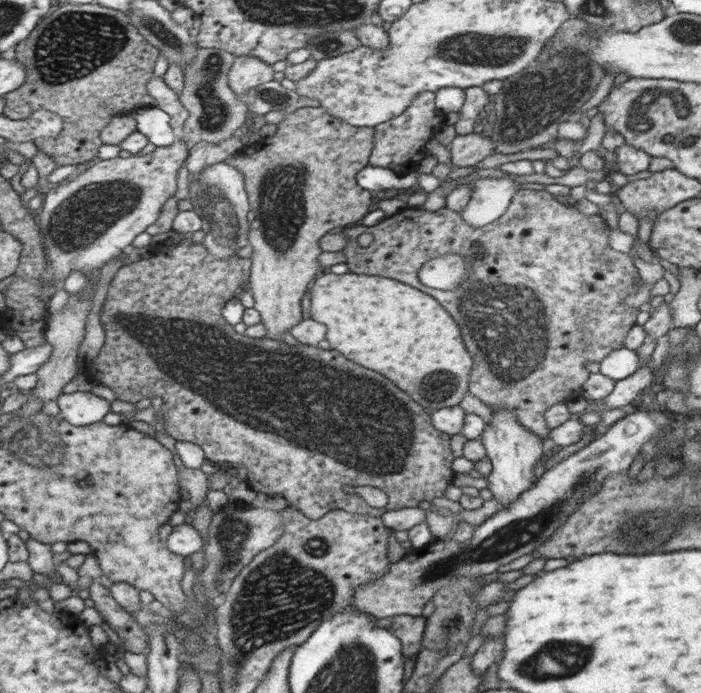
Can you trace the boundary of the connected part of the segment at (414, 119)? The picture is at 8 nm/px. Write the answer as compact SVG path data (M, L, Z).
M422 92L417 95L417 98L412 99L412 103L402 111L401 115L383 122L374 127L374 148L370 153L370 166L380 166L390 168L397 171L399 174L410 174L415 172L419 167L419 162L425 157L424 146L428 139L438 133L446 122L446 113L436 106L435 94L432 92Z

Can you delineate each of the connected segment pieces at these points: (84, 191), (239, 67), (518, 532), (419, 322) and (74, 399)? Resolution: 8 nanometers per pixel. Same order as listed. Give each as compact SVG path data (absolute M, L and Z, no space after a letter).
M180 134L170 146L158 146L154 152L127 158L120 156L113 159L102 159L92 167L81 171L74 180L64 181L56 188L50 189L42 202L42 211L38 223L45 238L46 255L49 256L50 268L46 270L46 285L56 292L63 288L70 272L78 270L90 277L92 270L98 271L100 266L122 255L122 250L134 242L138 234L142 234L150 225L159 220L165 210L166 201L174 197L178 190L176 185L178 170L185 164L188 148Z
M240 55L234 58L234 62L227 74L229 88L235 94L243 94L262 83L274 81L274 69L272 65L252 55Z
M655 409L629 410L625 417L603 431L601 437L539 475L535 483L524 490L508 508L499 509L482 524L475 526L470 540L456 542L447 538L409 551L399 562L391 564L380 580L358 586L349 608L370 613L376 618L421 616L426 603L432 600L436 591L452 585L454 576L478 577L490 574L548 542L550 536L564 526L570 516L576 514L580 504L598 492L607 475L625 472L644 443L662 434L669 426L668 417Z
M332 273L323 275L315 280L310 296L311 320L328 328L326 338L334 350L342 352L348 360L358 362L364 368L380 372L400 390L404 390L414 402L420 402L430 413L439 407L458 406L463 396L470 393L467 385L470 382L473 359L462 342L458 324L432 296L390 278L356 273L342 276Z
M92 391L62 393L57 398L60 416L73 426L89 426L110 412L110 402Z

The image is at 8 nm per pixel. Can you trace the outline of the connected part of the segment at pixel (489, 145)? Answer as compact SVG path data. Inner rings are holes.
M480 133L456 135L448 145L452 164L458 167L475 166L478 162L497 152L494 140Z

